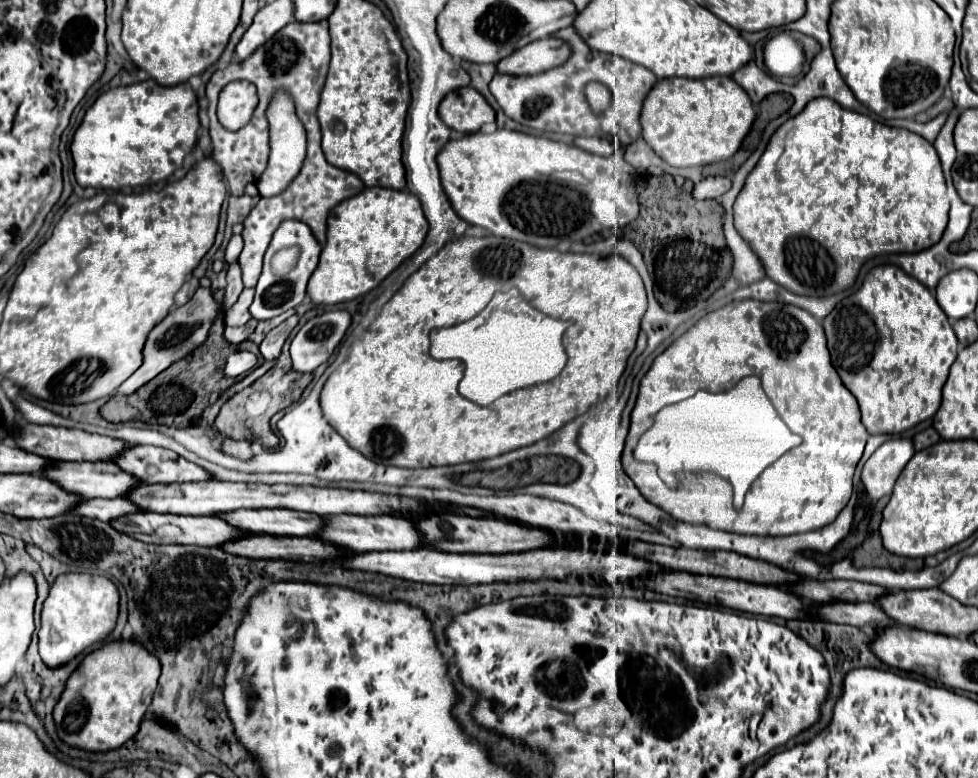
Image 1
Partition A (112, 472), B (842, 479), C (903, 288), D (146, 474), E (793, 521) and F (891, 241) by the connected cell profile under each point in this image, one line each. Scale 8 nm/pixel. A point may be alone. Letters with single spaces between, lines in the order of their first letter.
A
B E
C
D
F

